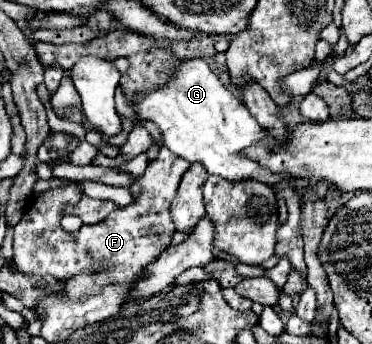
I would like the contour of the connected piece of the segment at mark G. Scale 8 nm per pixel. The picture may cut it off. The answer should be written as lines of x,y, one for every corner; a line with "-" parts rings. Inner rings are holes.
181,60
167,86
155,88
147,94
135,94
133,102
137,116
155,122
163,134
163,146
189,162
201,162
209,174
221,176
231,184
243,180
257,180
267,186
283,188
291,176
287,172
273,174
259,162
241,154
247,146
267,144
273,150
273,142
267,142
265,128
249,114
245,102
235,98
227,90
205,60

